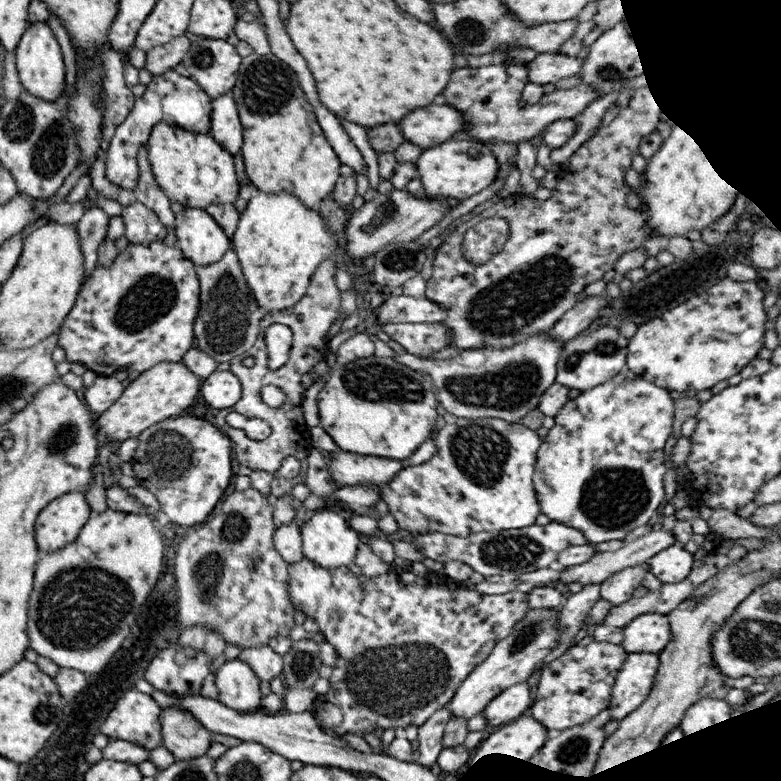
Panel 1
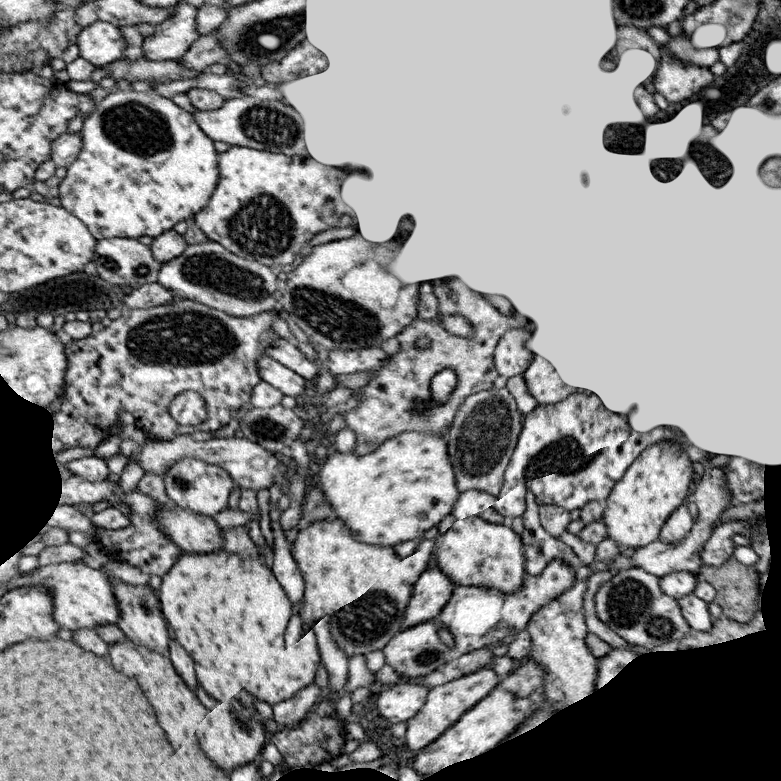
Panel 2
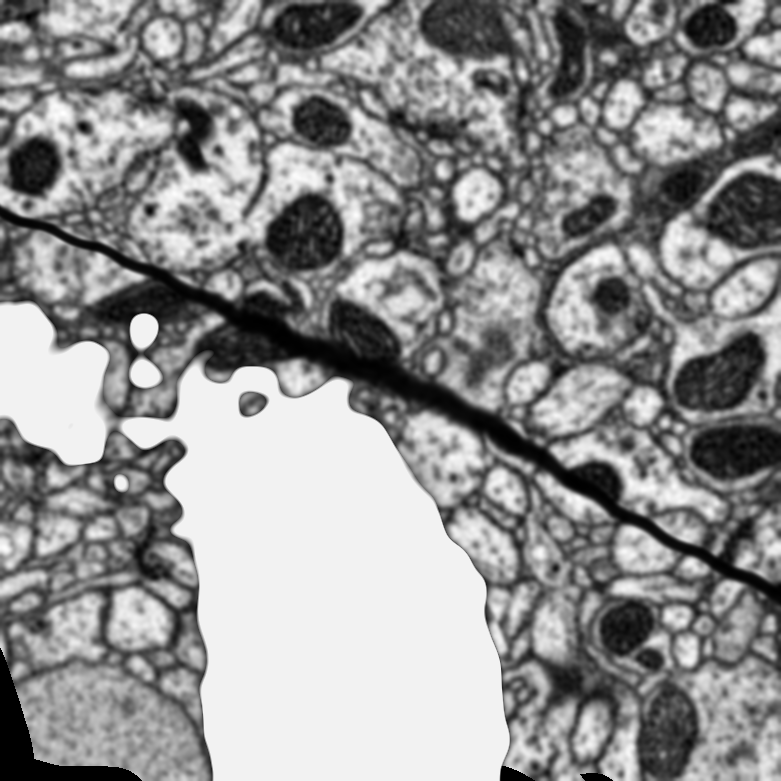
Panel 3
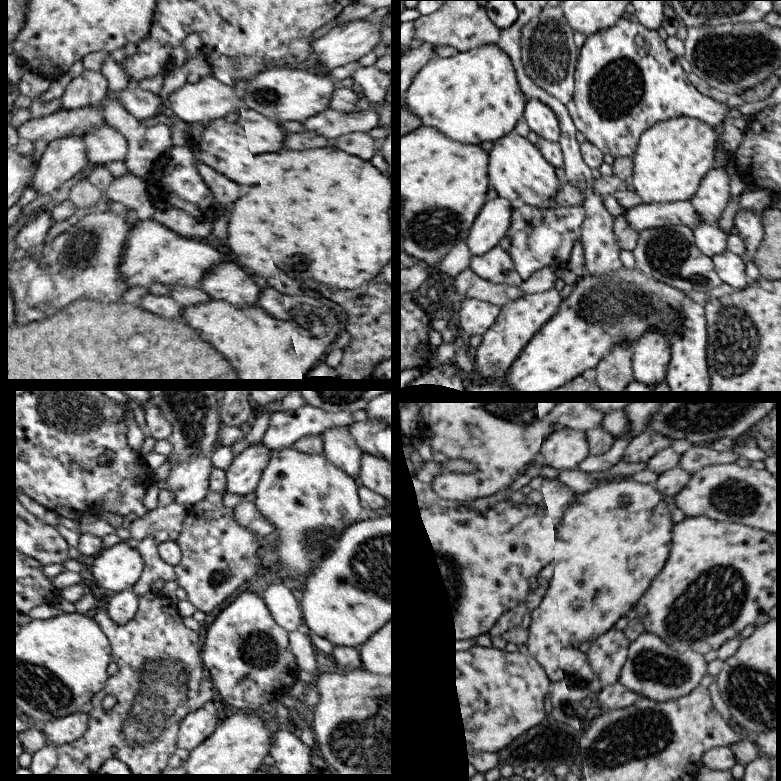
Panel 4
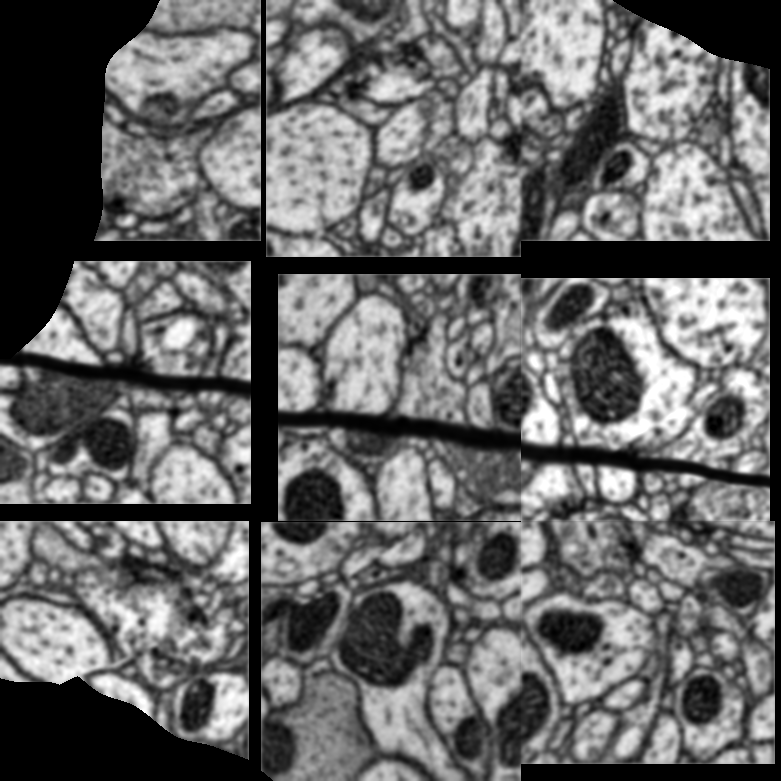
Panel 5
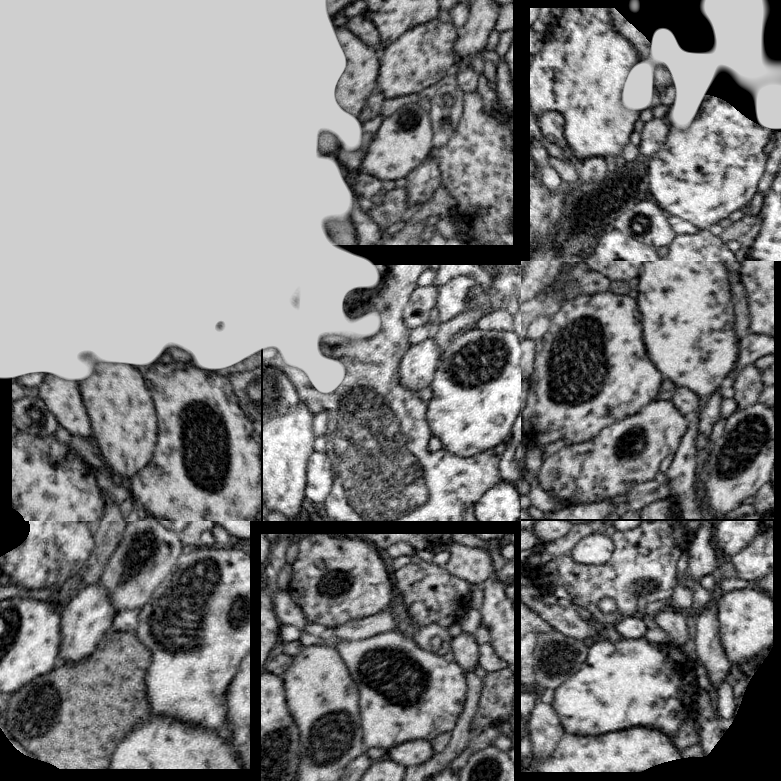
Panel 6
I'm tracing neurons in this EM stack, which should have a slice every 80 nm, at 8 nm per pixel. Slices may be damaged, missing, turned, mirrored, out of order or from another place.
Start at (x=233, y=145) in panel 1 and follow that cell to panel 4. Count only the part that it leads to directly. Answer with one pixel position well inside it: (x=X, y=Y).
(x=492, y=222)

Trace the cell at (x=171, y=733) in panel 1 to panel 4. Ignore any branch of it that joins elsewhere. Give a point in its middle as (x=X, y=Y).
(x=338, y=446)

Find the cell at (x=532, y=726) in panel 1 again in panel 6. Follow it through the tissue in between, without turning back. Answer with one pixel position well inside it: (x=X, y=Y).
(x=749, y=618)

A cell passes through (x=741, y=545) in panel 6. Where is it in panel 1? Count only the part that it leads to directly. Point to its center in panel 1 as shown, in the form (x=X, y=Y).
(x=509, y=703)

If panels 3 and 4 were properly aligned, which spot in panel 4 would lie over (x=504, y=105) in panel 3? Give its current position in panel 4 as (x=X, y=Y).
(x=134, y=483)

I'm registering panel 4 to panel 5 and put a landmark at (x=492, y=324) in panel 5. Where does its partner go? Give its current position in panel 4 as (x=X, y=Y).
(x=707, y=751)

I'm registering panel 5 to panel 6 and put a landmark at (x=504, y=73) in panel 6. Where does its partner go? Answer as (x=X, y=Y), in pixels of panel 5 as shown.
(x=516, y=110)

